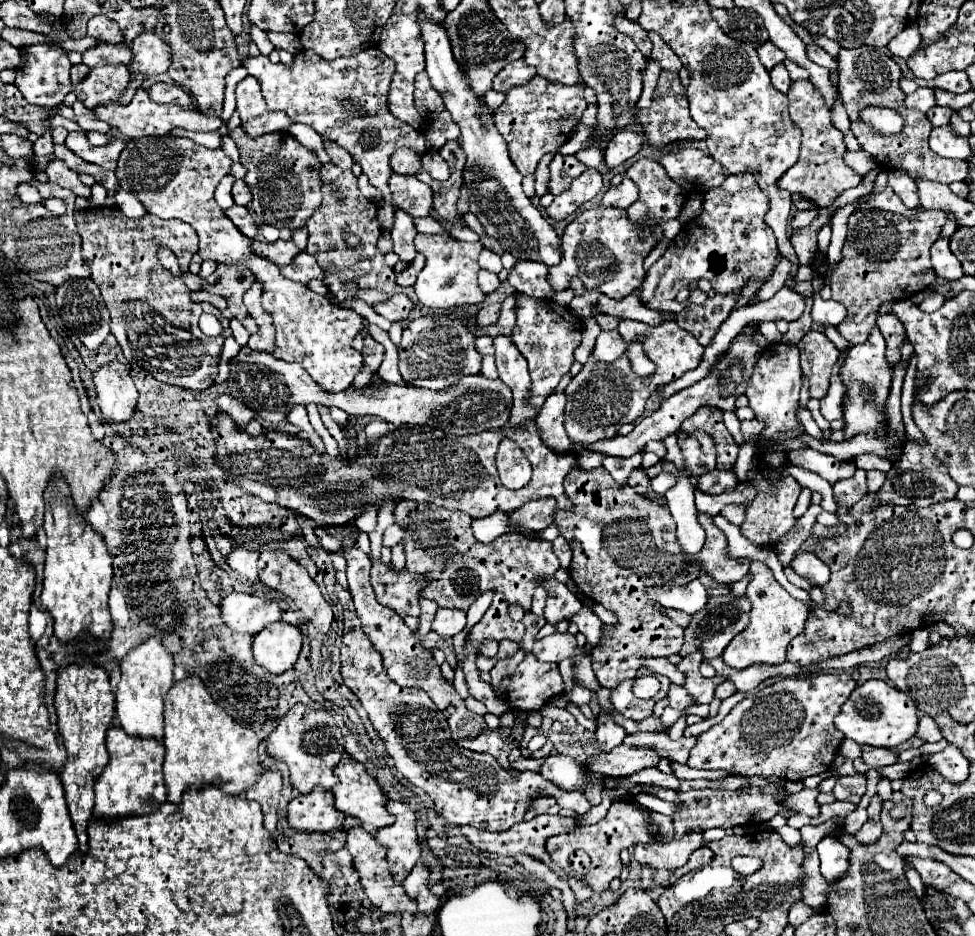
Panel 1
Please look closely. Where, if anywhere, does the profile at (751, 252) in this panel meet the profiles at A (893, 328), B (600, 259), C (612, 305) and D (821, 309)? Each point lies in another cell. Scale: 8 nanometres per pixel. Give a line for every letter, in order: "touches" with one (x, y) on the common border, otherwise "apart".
A: apart
B: touches (644, 278)
C: touches (644, 304)
D: apart

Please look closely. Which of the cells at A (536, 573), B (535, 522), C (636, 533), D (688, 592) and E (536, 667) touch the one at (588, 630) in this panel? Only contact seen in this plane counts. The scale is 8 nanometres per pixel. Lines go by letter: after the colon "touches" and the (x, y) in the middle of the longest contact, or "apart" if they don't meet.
A: apart
B: apart
C: touches (601, 638)
D: apart
E: apart

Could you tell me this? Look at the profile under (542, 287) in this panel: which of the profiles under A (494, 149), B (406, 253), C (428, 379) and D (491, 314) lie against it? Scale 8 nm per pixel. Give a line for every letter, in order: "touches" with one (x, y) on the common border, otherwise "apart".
A: touches (535, 260)
B: apart
C: apart
D: apart

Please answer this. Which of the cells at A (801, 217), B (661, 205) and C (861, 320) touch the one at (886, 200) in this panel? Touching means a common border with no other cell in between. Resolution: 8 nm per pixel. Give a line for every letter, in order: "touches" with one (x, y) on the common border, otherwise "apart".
A: apart
B: apart
C: touches (884, 209)

